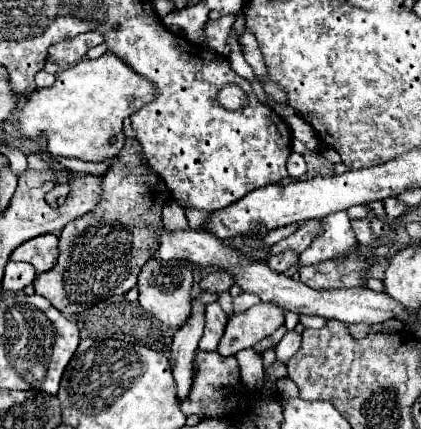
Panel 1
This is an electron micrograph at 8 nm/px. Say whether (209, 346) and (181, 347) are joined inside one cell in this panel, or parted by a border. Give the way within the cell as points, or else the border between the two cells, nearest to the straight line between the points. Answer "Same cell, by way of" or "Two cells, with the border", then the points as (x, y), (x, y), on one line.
Two cells, with the border (197, 351), (198, 344), (200, 343), (200, 338), (202, 337), (205, 328), (206, 304), (217, 301)

